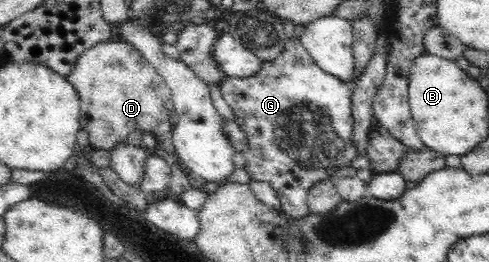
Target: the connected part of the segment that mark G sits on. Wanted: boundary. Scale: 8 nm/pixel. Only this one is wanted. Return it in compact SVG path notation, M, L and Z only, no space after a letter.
M299 38L285 44L282 53L274 61L265 62L259 72L246 78L228 78L220 85L220 93L231 108L232 120L245 135L245 172L253 181L268 183L279 199L280 210L299 219L308 213L309 190L317 183L334 181L341 177L344 167L351 167L358 157L357 144L353 142L355 120L352 114L351 83L325 73L303 48Z

